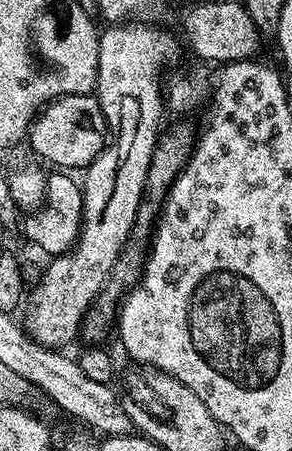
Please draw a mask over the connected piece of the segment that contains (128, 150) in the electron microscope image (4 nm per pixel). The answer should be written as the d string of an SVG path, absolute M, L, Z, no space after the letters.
M118 22L110 28L107 32L103 31L98 38L98 82L96 85L96 95L98 98L98 104L102 108L102 117L106 120L106 126L109 132L109 140L105 148L102 149L100 155L98 155L87 168L84 169L84 175L81 177L80 187L82 190L82 225L78 231L78 240L74 244L74 247L69 252L65 252L63 256L55 256L49 261L50 265L42 272L42 277L38 280L38 285L34 289L29 289L28 295L24 300L24 309L26 313L20 316L20 324L24 329L27 336L30 339L35 340L38 344L43 344L45 348L52 348L55 350L61 349L62 343L65 340L70 340L73 336L77 337L80 332L81 322L83 317L86 316L86 309L103 293L102 287L106 284L106 279L114 272L114 267L118 264L118 255L122 252L122 247L126 244L126 239L131 239L134 223L136 222L136 214L138 213L138 207L142 204L142 198L144 195L144 189L146 187L146 175L148 174L148 166L150 165L150 159L154 153L154 147L158 144L158 138L160 135L160 127L158 128L158 122L162 116L162 108L164 112L164 84L161 84L158 79L162 76L162 67L165 64L170 64L178 56L178 44L180 48L180 40L177 35L174 36L170 32L165 32L162 28L157 28L154 24L134 24L135 22Z

